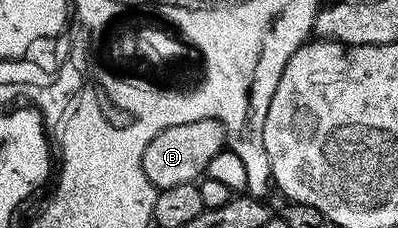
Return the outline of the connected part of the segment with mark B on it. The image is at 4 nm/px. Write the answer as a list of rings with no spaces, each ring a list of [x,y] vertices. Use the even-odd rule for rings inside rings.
[[[214,119],[191,121],[187,125],[171,125],[171,129],[163,129],[159,137],[147,145],[143,153],[143,173],[147,173],[147,181],[158,189],[184,183],[197,183],[208,172],[211,157],[226,150],[225,129]]]

